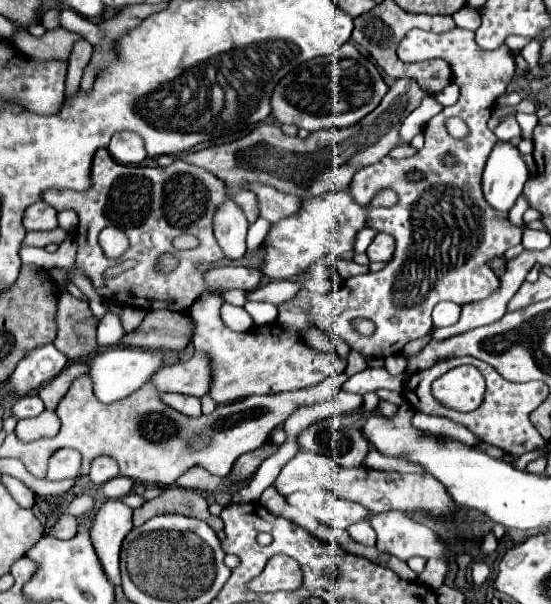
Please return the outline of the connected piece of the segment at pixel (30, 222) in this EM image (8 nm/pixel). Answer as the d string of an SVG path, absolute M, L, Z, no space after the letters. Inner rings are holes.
M36 202L26 208L22 224L26 230L52 230L58 226L56 210L46 202Z

